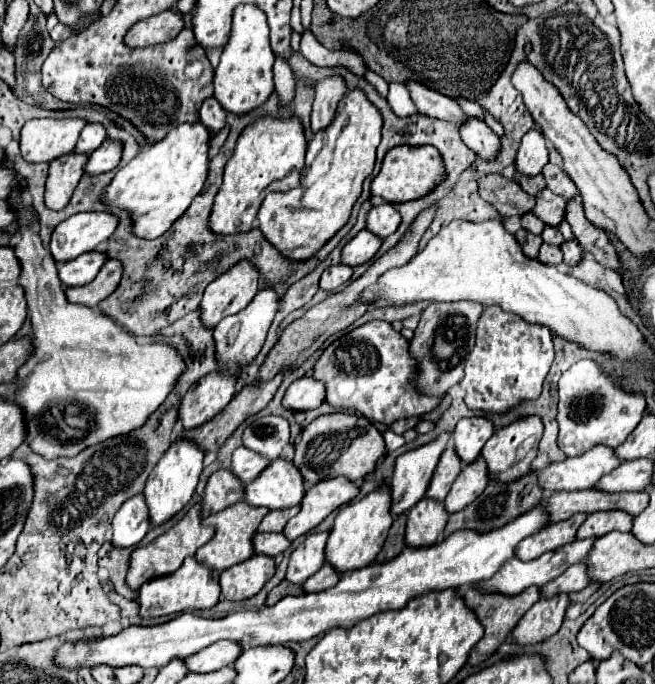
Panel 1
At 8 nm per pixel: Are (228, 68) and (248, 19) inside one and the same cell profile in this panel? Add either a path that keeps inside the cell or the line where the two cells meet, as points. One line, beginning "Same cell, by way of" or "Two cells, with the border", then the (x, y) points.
Same cell, by way of (239, 44)

